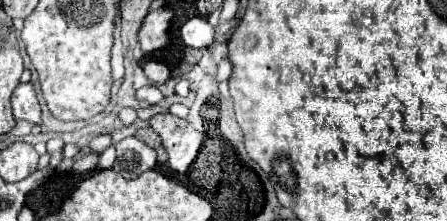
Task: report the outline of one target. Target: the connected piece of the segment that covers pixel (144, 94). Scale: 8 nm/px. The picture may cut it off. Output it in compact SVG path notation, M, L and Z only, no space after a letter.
M145 86L145 88L139 88L139 90L135 92L135 98L137 98L137 100L145 100L145 102L149 102L149 104L159 104L159 102L163 100L163 94L161 94L161 90L155 88L155 86Z

